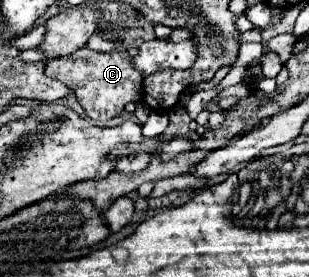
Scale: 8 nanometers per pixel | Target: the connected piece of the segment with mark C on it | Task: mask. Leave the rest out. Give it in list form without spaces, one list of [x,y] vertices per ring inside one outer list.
[[[81,48],[67,58],[57,58],[57,60],[47,62],[45,64],[45,76],[67,84],[75,92],[75,96],[77,96],[79,104],[83,106],[83,110],[87,112],[87,116],[91,120],[95,120],[97,124],[119,116],[129,102],[141,100],[143,78],[133,68],[133,58],[123,48],[121,48],[121,52],[113,50],[111,54]]]

